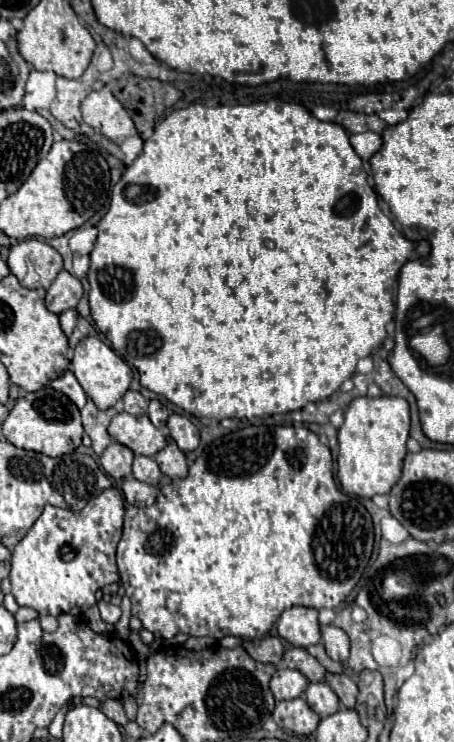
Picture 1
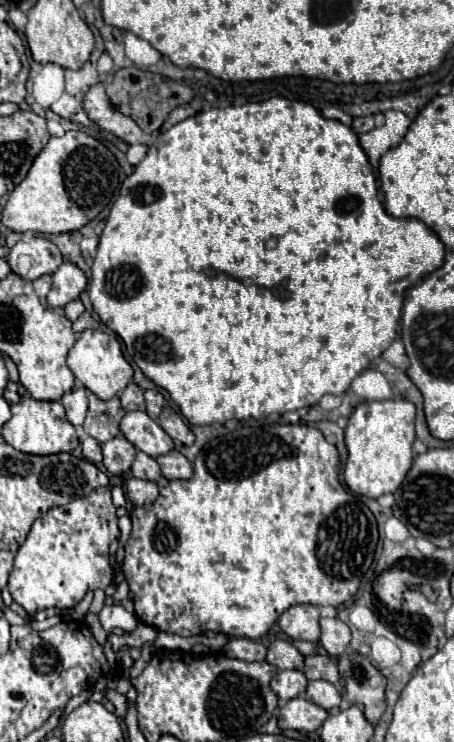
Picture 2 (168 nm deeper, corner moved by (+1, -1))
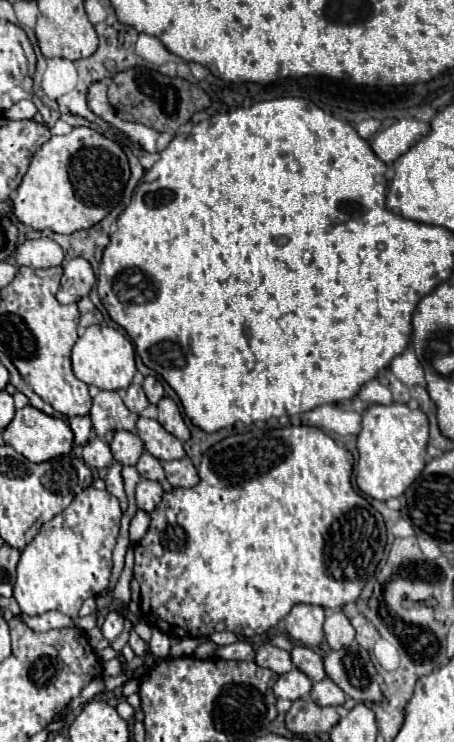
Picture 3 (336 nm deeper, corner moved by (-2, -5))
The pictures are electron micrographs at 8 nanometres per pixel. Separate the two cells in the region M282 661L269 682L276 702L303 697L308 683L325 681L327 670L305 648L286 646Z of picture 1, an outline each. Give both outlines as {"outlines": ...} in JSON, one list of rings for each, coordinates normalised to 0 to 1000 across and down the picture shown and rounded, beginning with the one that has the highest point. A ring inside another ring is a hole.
{"outlines":[[[[630,871],[621,891],[628,899],[665,906],[681,920],[716,918],[720,903],[672,873]]],[[[619,895],[606,903],[606,908],[593,919],[593,927],[608,946],[645,943],[645,941],[672,937],[678,920],[678,915],[665,906],[639,902]]]]}

